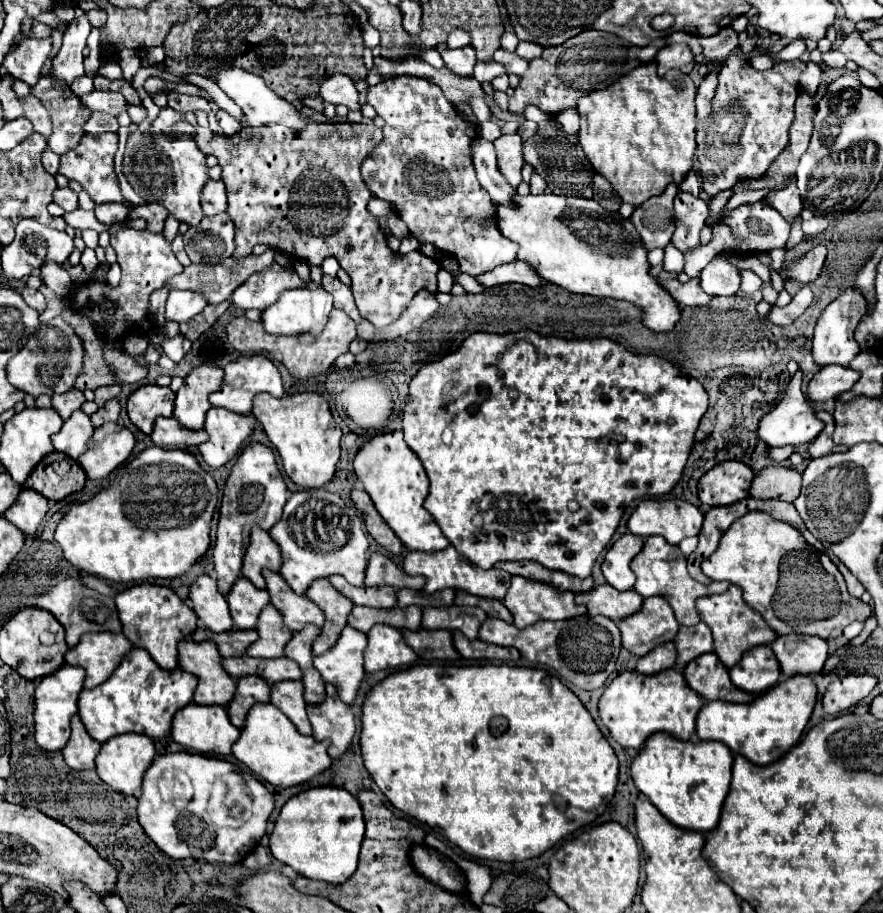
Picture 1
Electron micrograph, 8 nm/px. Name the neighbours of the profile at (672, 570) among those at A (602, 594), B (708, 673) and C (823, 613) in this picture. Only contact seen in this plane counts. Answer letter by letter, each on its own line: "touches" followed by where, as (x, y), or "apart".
A: touches (638, 593)
B: apart
C: touches (722, 580)

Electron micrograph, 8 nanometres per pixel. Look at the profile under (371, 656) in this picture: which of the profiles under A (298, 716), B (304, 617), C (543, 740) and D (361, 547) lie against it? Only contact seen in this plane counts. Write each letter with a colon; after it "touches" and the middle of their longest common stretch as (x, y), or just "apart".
A: apart
B: apart
C: touches (407, 667)
D: apart

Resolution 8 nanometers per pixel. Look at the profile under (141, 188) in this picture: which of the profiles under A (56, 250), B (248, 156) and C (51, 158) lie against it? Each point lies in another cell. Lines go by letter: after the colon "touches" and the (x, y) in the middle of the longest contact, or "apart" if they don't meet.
A: apart
B: touches (198, 146)
C: apart

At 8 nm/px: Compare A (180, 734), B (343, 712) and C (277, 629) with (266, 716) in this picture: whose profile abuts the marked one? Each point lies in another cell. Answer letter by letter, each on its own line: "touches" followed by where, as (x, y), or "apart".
A: touches (235, 741)
B: touches (327, 746)
C: apart

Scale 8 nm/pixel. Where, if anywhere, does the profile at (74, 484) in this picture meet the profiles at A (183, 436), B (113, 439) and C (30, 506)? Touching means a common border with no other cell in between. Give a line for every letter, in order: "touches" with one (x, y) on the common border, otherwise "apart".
A: apart
B: touches (82, 468)
C: touches (38, 493)

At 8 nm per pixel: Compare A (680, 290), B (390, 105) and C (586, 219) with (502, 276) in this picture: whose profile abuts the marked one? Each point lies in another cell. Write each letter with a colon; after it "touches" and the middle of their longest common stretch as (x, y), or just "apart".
A: apart
B: touches (496, 267)
C: touches (532, 270)

